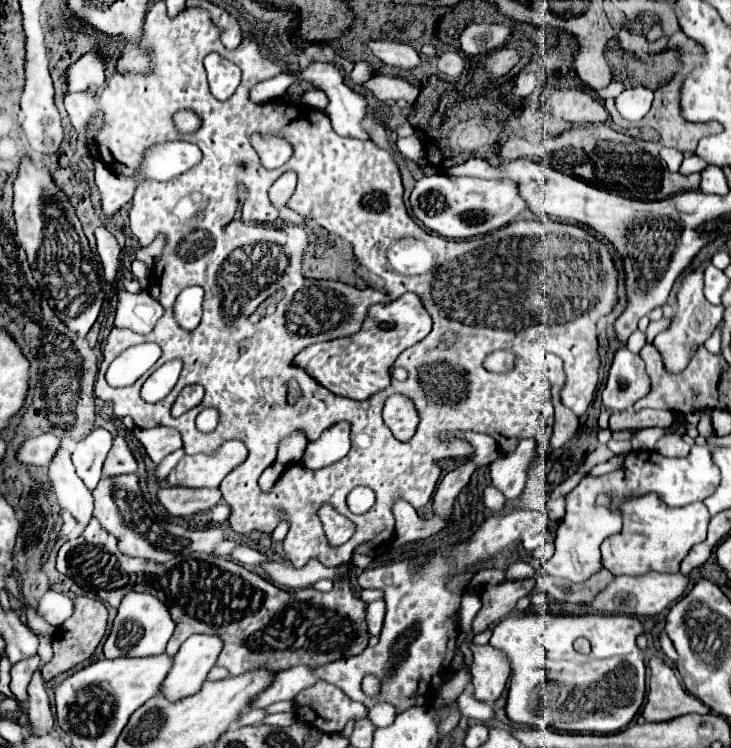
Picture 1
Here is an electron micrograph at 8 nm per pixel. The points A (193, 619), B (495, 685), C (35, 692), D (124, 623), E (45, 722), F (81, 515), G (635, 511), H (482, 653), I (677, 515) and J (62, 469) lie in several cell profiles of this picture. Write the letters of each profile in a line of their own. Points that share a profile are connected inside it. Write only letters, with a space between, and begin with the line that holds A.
A
B H
C E
D
F J
G I

